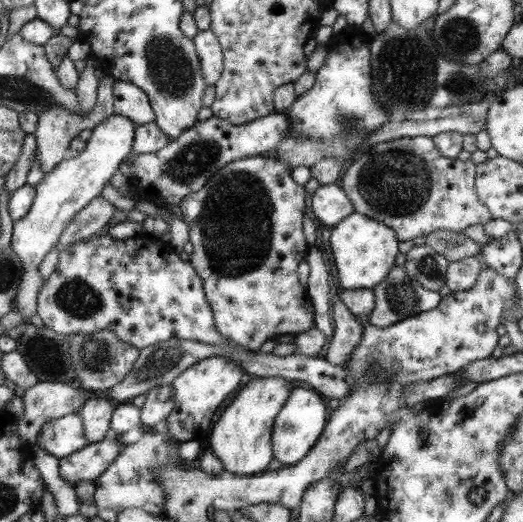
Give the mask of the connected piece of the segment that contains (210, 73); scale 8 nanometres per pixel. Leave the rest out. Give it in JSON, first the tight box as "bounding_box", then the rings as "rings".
{"bounding_box":[193,29,224,86],"rings":[[[209,29],[204,32],[198,31],[198,34],[193,38],[193,43],[201,61],[205,83],[207,86],[215,86],[224,72],[223,52],[218,39]]]}

